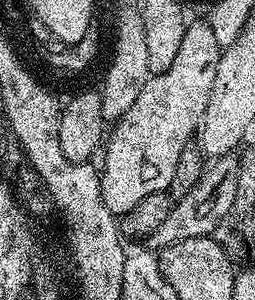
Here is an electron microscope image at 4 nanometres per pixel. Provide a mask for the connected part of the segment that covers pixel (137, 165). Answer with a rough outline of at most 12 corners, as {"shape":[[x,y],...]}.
{"shape":[[191,21],[104,142],[100,192],[127,214],[169,189],[223,49]]}

